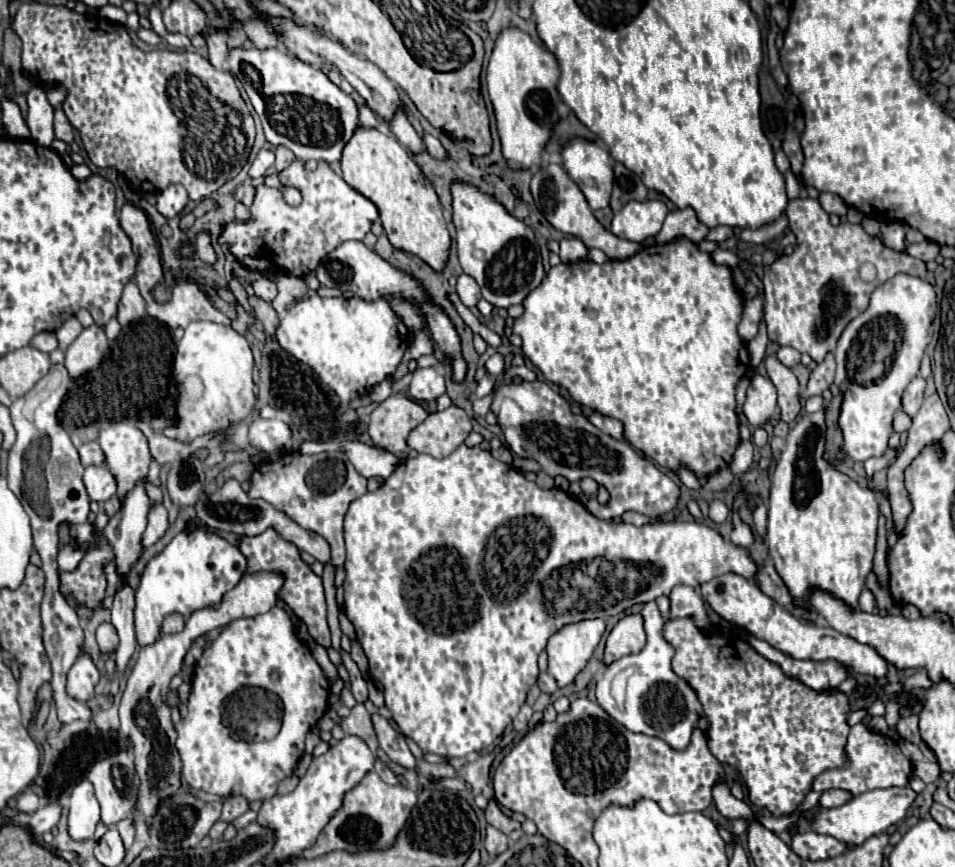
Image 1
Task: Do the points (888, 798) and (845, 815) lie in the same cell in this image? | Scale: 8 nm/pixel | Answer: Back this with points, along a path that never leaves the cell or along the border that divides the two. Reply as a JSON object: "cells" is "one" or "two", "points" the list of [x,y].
{"cells":"one","points":[[870,819]]}

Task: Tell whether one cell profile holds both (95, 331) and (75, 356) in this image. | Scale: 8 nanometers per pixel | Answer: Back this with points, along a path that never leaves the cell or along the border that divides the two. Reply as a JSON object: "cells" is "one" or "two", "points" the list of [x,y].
{"cells":"one","points":[[81,343]]}

